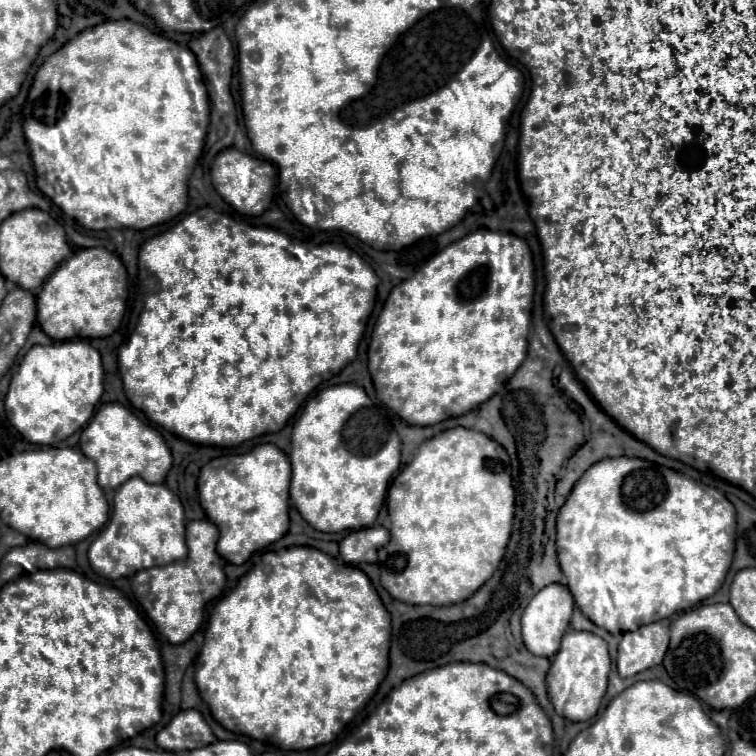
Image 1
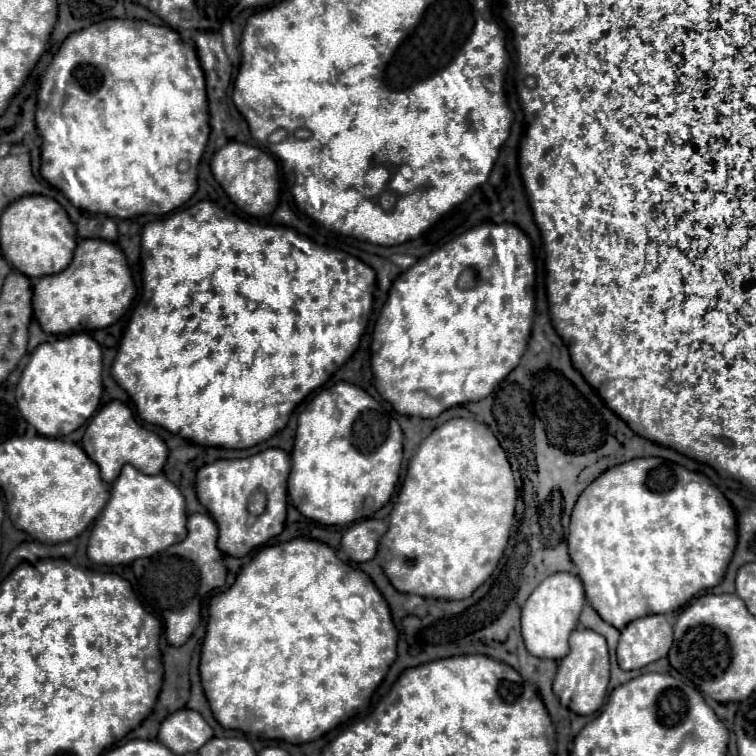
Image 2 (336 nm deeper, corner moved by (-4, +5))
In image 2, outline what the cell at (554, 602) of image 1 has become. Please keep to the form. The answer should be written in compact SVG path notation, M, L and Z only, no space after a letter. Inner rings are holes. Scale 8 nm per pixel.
M557 572L547 576L521 606L521 634L527 652L537 658L551 658L551 660L567 656L569 634L575 630L579 622L583 604L585 604L585 592L579 576L571 572Z

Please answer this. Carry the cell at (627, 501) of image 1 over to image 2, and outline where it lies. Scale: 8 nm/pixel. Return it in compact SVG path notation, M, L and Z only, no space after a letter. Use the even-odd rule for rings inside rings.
M635 458L609 468L593 480L571 512L567 536L569 556L579 570L587 600L617 630L647 614L675 612L699 592L721 584L735 544L737 518L725 494L705 476L701 482L695 472L663 458Z

